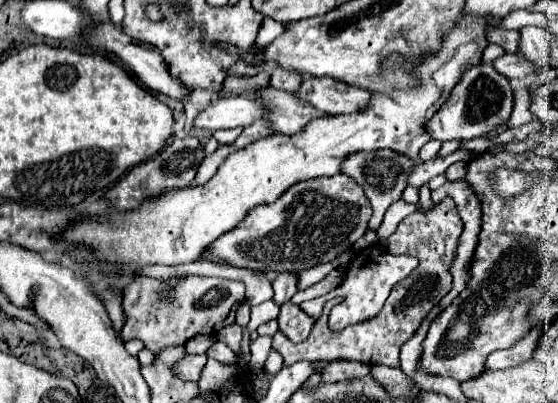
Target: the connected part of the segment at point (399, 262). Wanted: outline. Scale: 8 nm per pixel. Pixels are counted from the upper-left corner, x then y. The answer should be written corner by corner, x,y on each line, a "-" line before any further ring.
371,245
371,247
365,247
363,251
359,251
351,263
349,263
349,269
347,269
347,275
343,279
343,283
339,287
331,290
327,294
313,299
313,301
305,301
301,303
299,307
307,313
307,315
321,315
321,309
325,305
325,301
329,301
337,296
345,297
343,303
339,303
333,311
331,311
331,329
333,331
339,331
339,329
345,329
347,325
355,325
355,323
361,323
361,321
367,321
371,317
375,317
385,299
389,297
389,291
391,287
405,279
415,267
417,267
417,259
411,257
411,255
393,255
393,253
387,253
381,245

